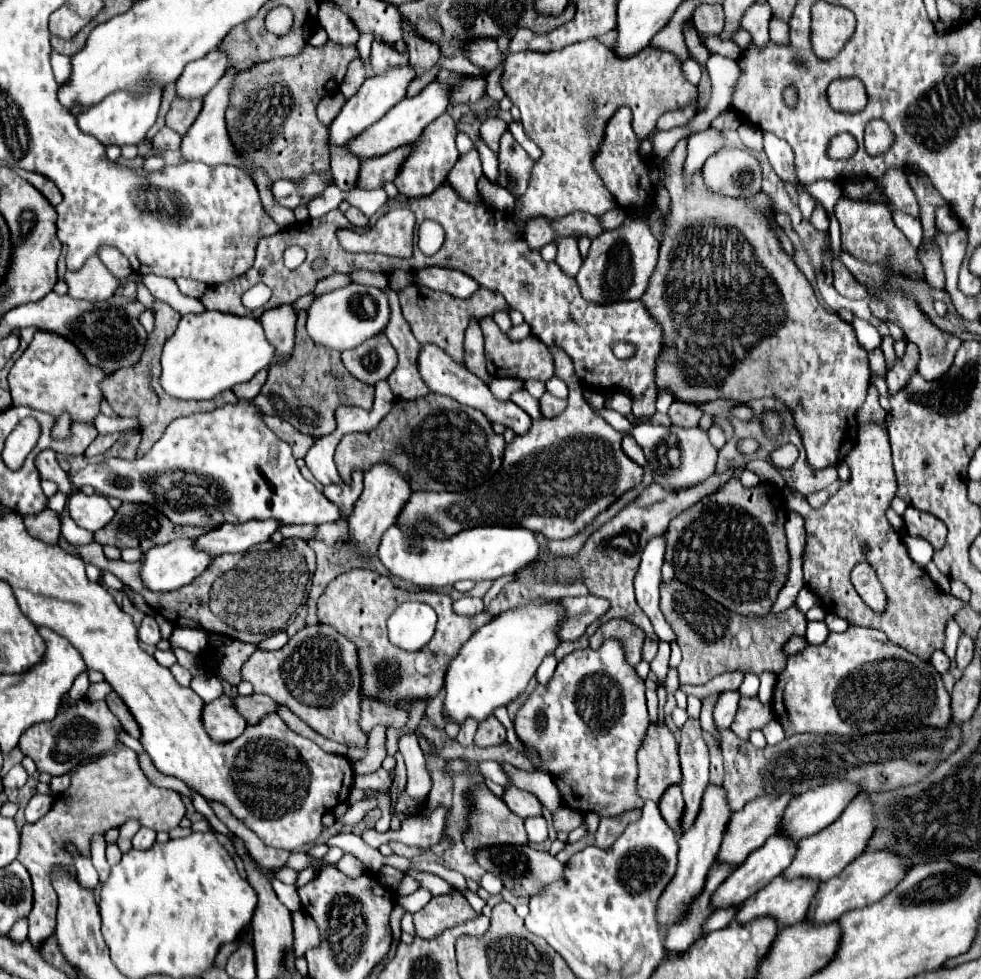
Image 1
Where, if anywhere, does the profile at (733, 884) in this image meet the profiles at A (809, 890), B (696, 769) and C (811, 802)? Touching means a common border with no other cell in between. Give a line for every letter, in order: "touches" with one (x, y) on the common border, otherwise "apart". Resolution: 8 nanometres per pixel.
A: touches (757, 890)
B: apart
C: touches (786, 837)

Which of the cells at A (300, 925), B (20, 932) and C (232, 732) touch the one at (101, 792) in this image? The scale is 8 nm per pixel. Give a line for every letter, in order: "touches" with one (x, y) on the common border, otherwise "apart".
A: apart
B: touches (27, 928)
C: apart

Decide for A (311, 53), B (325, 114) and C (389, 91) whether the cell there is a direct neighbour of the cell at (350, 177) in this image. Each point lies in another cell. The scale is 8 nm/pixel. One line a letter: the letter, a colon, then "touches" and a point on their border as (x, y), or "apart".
A: touches (329, 160)
B: apart
C: touches (336, 145)

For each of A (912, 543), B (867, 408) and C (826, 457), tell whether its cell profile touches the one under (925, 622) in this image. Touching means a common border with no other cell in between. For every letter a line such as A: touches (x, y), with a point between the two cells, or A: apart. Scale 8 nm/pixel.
A: touches (907, 553)
B: touches (873, 421)
C: touches (855, 443)

